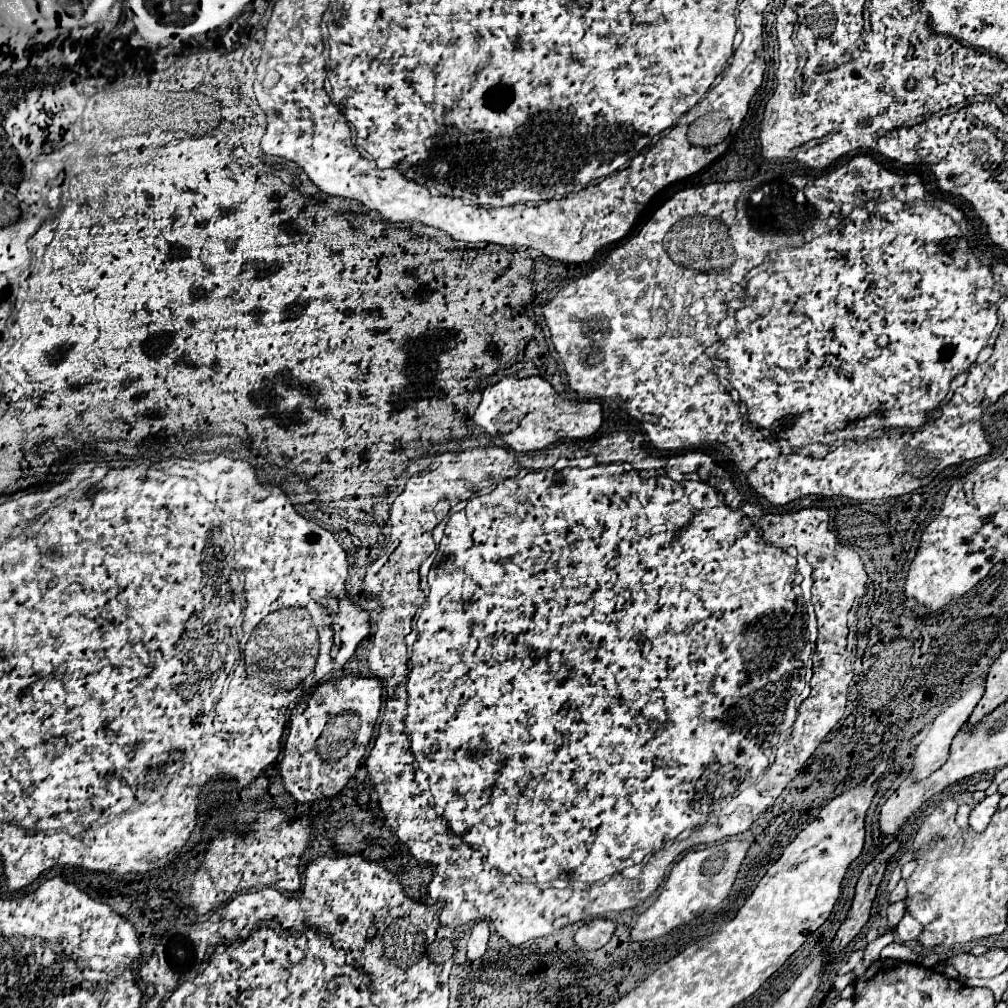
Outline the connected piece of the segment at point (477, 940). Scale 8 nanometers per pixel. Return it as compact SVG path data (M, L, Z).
M485 920L477 922L473 932L471 932L471 938L467 942L467 958L469 960L477 960L485 954L487 950L487 940L489 940L489 926Z

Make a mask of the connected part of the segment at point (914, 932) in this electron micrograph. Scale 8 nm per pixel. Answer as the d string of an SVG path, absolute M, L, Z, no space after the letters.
M905 912L903 920L899 922L899 926L897 926L895 930L897 930L897 938L899 938L899 942L907 944L907 942L913 942L913 940L921 934L921 924L919 924L909 912Z

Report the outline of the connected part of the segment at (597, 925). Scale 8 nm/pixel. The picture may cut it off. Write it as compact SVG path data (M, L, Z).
M593 918L591 922L583 924L577 934L575 934L575 942L581 950L599 950L603 948L609 938L615 932L615 922L609 918Z

